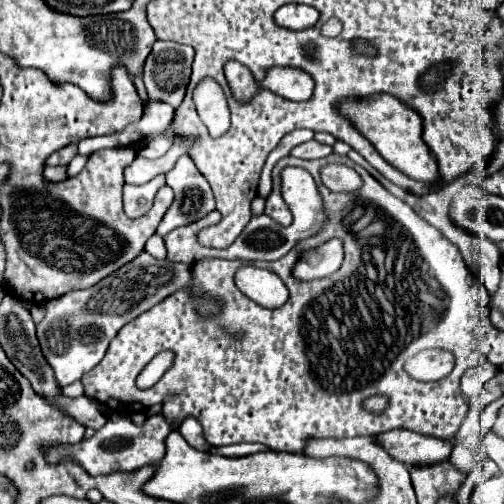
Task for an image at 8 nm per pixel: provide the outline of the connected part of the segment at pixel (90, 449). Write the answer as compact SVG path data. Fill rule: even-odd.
M113 414L107 420L107 424L95 432L93 438L83 440L71 448L63 448L63 452L71 452L71 456L75 456L75 460L79 460L83 468L87 468L87 472L91 472L93 476L111 474L111 472L133 472L147 464L157 466L163 460L165 438L169 432L171 428L161 414L149 416L143 426L135 426L129 416Z

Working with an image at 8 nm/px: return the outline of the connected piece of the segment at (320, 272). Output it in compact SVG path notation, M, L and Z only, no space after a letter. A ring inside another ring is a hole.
M329 240L319 248L303 252L299 262L295 264L295 276L299 280L315 280L323 276L331 276L343 264L343 242Z

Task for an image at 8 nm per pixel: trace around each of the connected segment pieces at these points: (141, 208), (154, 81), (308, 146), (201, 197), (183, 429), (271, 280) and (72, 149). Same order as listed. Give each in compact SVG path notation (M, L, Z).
M155 176L151 182L143 186L125 184L123 188L123 209L130 218L145 215L153 206L157 190L165 186L165 176Z
M157 40L145 62L143 80L151 100L179 108L183 102L193 64L193 48Z
M311 140L311 142L305 142L305 144L297 146L291 154L303 160L315 160L327 157L327 154L332 152L333 148L331 146L323 146L317 140Z
M181 156L167 174L167 186L173 188L175 200L160 222L156 233L165 236L180 226L193 224L215 210L215 198L209 182L197 170L189 156Z
M187 418L187 420L181 424L178 431L181 435L185 435L186 441L191 444L193 448L197 448L197 450L209 450L209 448L211 448L204 438L201 424L195 422L195 418Z
M243 264L235 272L235 284L245 296L265 308L279 308L289 298L287 286L275 272L251 264Z
M71 144L71 146L61 148L59 152L53 152L53 154L47 158L45 164L47 164L47 166L67 166L75 154L77 154L77 146Z

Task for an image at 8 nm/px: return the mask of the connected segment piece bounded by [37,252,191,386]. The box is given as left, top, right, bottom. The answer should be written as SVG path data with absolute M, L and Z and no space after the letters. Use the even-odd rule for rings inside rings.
M143 252L133 262L103 278L93 288L75 290L49 300L45 304L43 320L37 324L37 336L43 356L55 370L59 386L67 386L79 380L85 372L93 370L103 360L109 342L127 322L153 308L175 290L187 286L189 278L189 266L175 264L171 260L157 260L151 254Z

